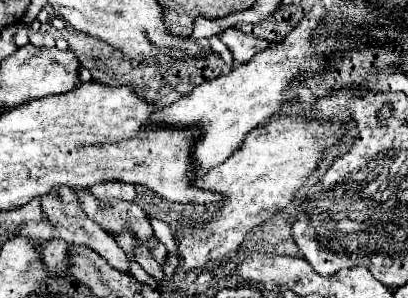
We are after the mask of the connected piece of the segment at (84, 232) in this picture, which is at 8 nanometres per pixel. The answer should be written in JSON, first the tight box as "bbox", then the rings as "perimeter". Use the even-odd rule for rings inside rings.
{"bbox":[41,187,129,275],"perimeter":[[[57,187],[57,189],[53,189],[51,193],[47,193],[47,195],[41,199],[41,207],[43,207],[43,211],[49,215],[51,223],[55,223],[57,235],[59,235],[61,239],[65,239],[67,243],[73,243],[73,245],[85,245],[85,247],[97,251],[111,267],[119,269],[119,271],[125,273],[125,275],[129,273],[129,259],[127,259],[125,251],[117,245],[117,241],[115,241],[109,233],[105,233],[93,219],[87,217],[87,213],[83,211],[83,207],[81,207],[81,203],[79,203],[77,191],[73,191],[73,189],[69,189],[69,187]]]}

